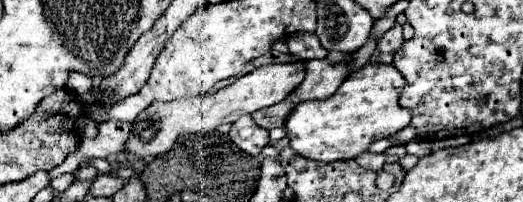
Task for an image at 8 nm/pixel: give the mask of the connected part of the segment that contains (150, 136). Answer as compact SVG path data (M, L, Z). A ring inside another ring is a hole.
M288 61L288 63L272 63L262 65L254 69L252 73L246 73L238 77L234 83L226 85L224 89L202 95L202 97L188 97L188 99L176 99L176 101L154 101L148 109L136 117L132 123L130 139L126 143L126 149L138 157L156 157L172 149L174 141L180 135L186 133L210 133L222 123L234 123L246 113L254 113L262 107L274 105L276 101L282 101L300 81L304 81L304 63L302 61Z

